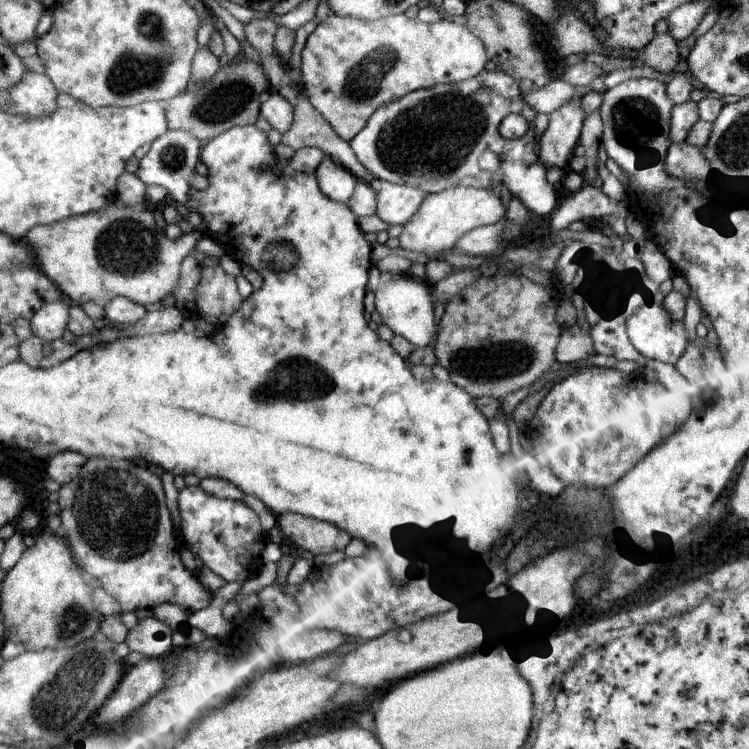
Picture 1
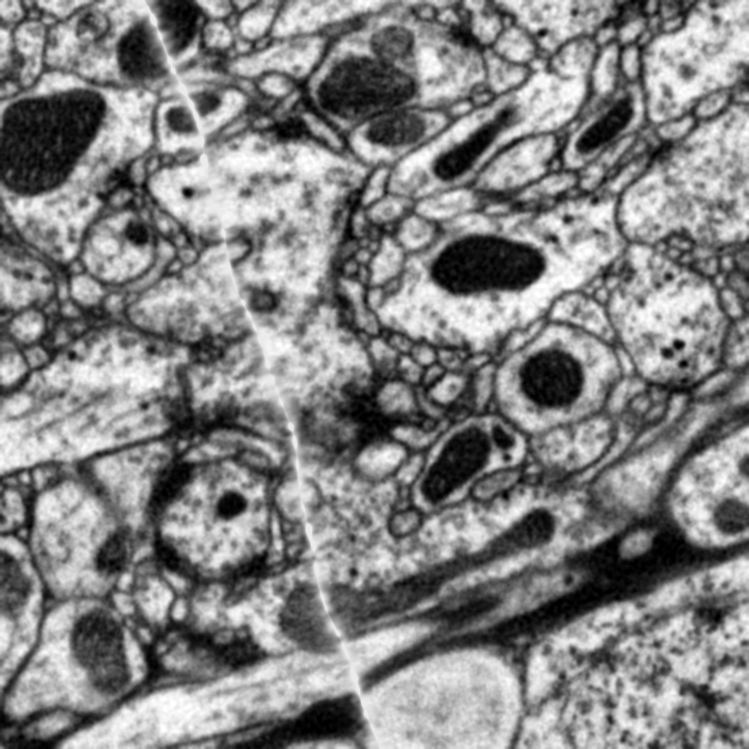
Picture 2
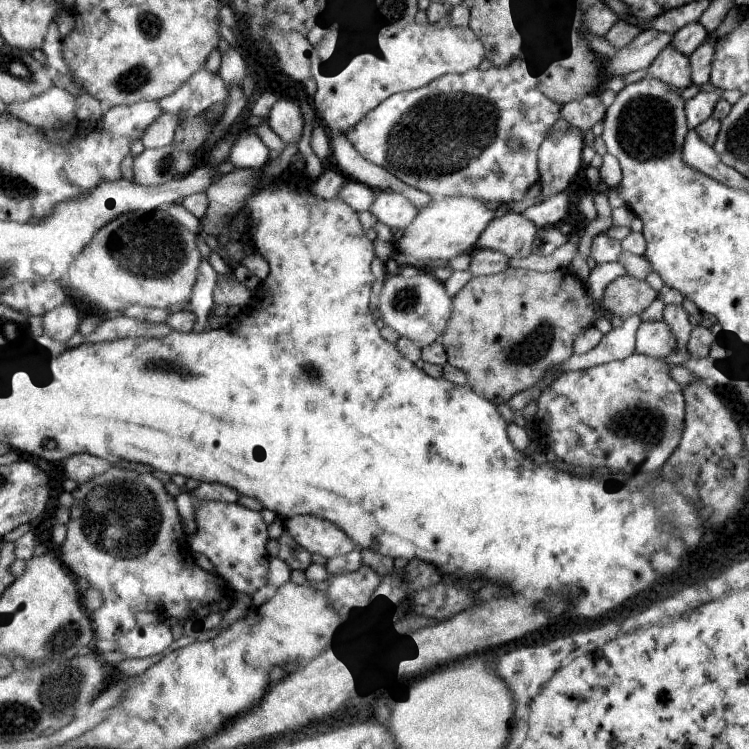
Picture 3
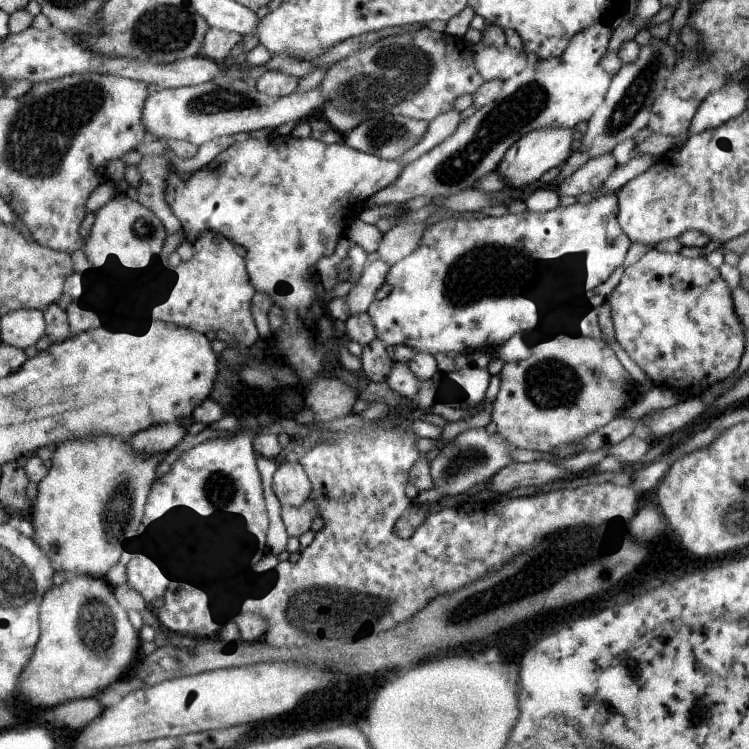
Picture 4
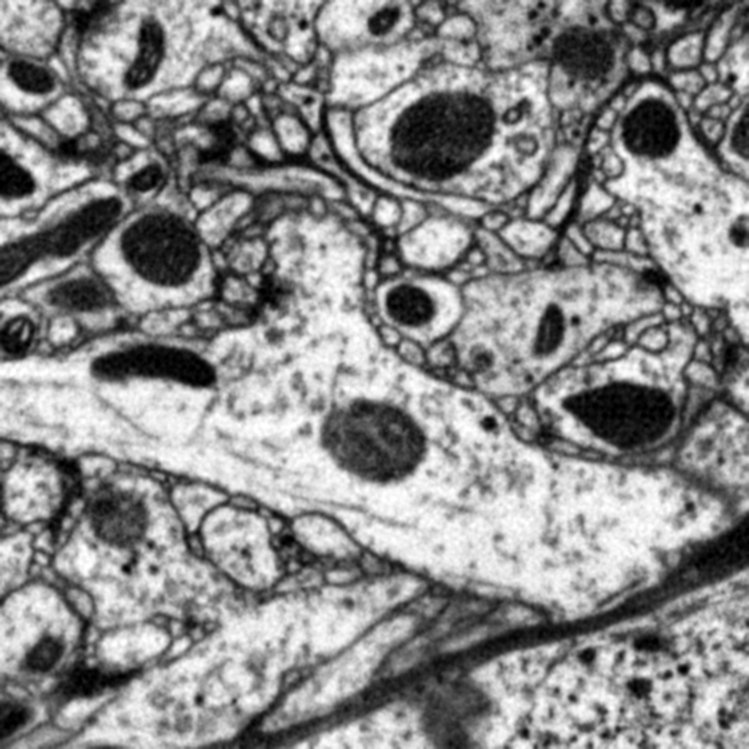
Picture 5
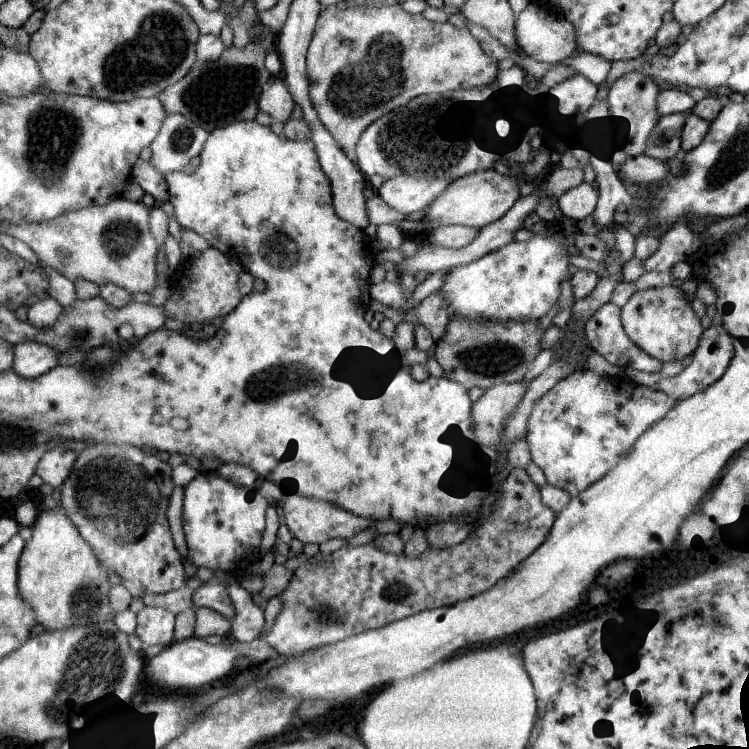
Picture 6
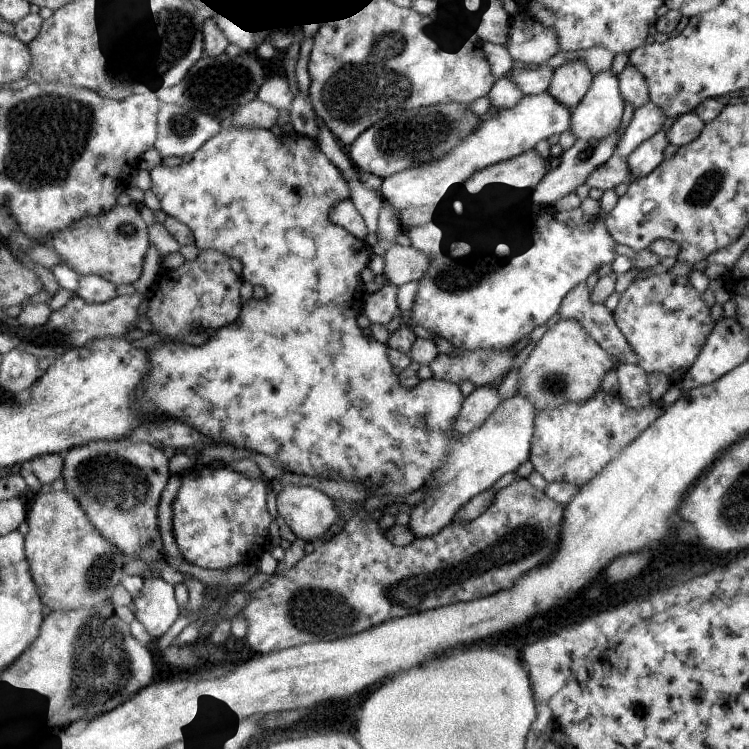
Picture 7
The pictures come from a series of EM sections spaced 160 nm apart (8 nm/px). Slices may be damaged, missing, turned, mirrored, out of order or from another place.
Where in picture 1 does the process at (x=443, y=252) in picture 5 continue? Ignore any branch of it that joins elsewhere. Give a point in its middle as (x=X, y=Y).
(x=444, y=216)

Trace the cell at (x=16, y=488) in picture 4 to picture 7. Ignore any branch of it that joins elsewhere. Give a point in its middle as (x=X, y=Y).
(x=8, y=516)

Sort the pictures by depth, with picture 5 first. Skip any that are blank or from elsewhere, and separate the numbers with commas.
5, 3, 1, 6, 7, 2, 4

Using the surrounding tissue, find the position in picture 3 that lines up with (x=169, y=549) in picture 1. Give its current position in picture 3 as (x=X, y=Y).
(x=173, y=547)

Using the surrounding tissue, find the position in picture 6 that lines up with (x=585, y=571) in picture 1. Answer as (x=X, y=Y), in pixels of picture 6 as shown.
(x=581, y=573)

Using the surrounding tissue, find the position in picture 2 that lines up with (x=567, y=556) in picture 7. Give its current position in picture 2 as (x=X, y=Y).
(x=566, y=551)

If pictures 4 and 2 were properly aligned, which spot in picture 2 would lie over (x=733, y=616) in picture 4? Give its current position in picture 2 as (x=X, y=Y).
(x=732, y=611)

